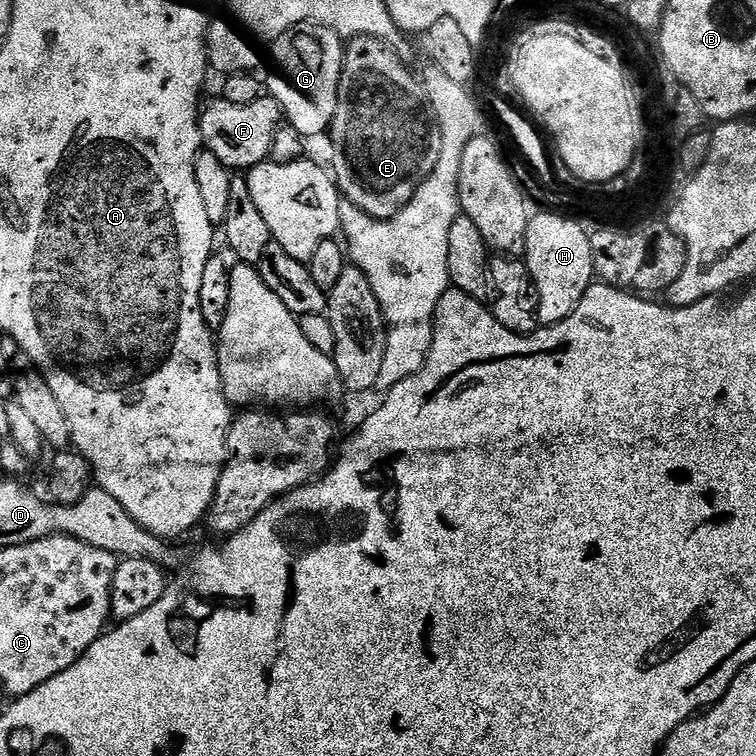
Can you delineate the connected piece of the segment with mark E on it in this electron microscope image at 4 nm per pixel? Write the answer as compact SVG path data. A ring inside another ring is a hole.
M353 36L344 45L344 69L338 82L338 110L334 110L332 136L332 168L336 186L343 199L376 220L389 220L414 198L418 186L438 163L442 138L429 103L422 95L422 84L408 69L400 55L381 40L369 36Z

